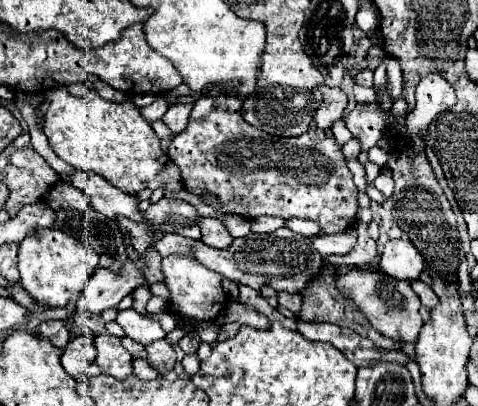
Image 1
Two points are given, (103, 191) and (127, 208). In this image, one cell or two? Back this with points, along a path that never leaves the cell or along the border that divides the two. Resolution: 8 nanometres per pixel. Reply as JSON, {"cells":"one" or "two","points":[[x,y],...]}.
{"cells":"one","points":[[114,197]]}

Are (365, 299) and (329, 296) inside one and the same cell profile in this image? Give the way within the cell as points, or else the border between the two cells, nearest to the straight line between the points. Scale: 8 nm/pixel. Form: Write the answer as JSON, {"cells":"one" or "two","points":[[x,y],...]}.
{"cells":"two","points":[[339,270],[336,277],[336,285],[348,299],[355,301],[356,307],[359,307],[359,310],[363,312],[372,326]]}

